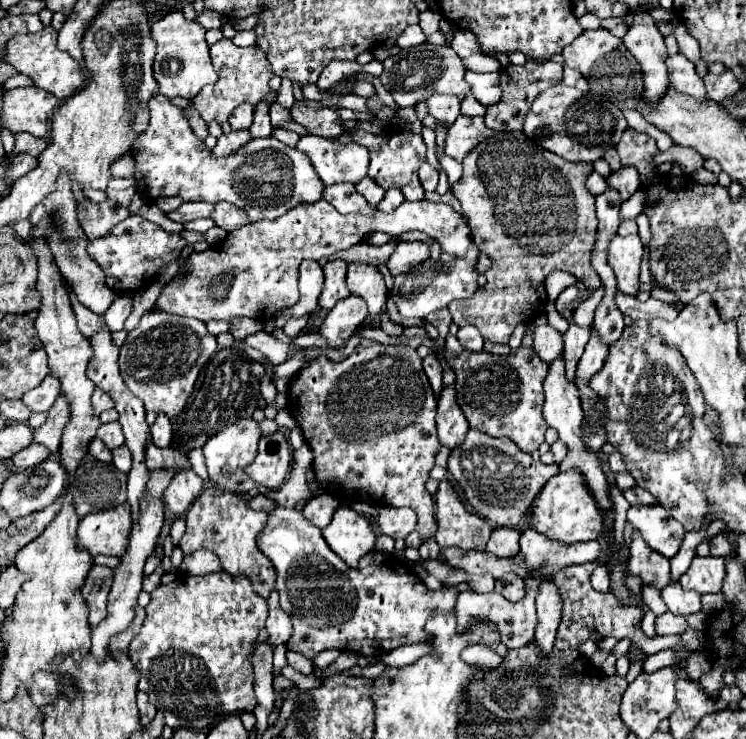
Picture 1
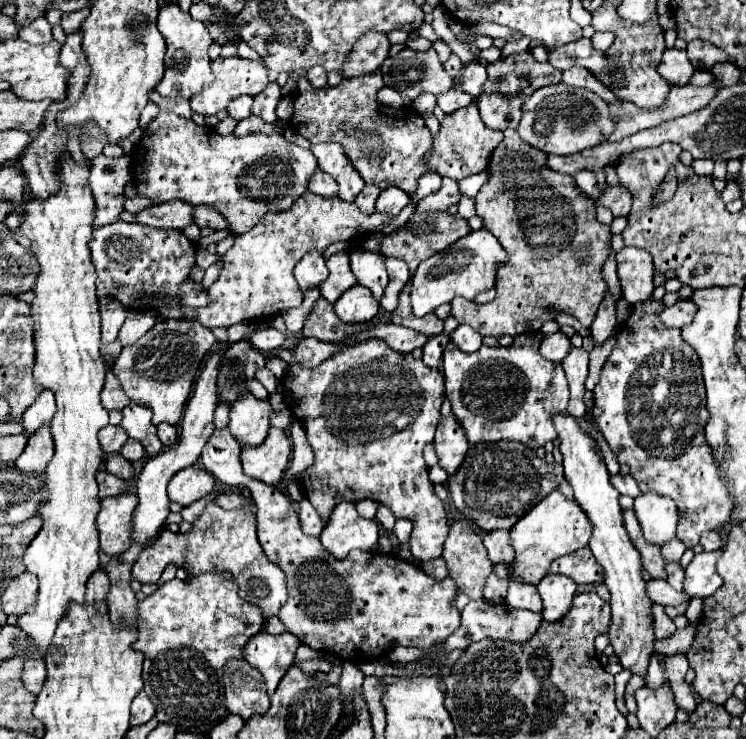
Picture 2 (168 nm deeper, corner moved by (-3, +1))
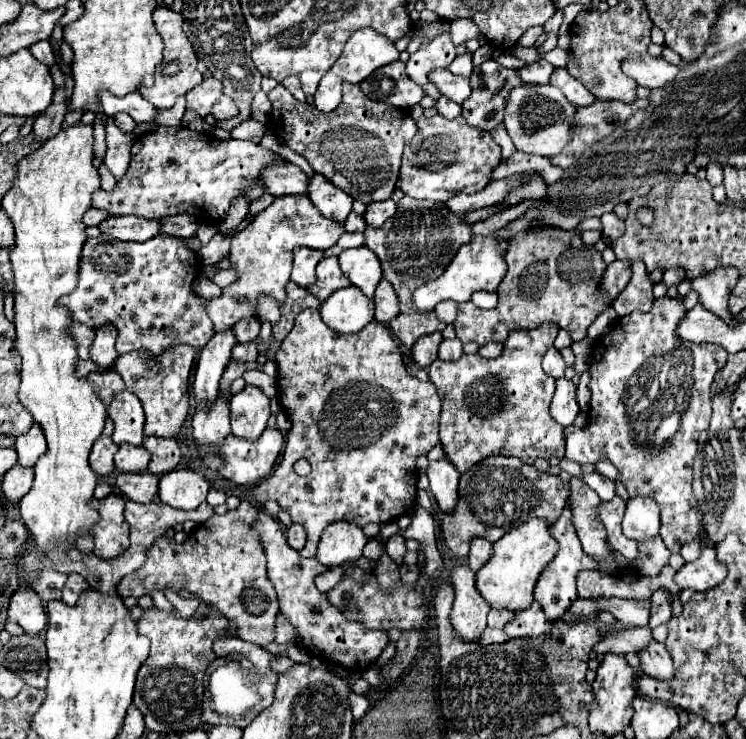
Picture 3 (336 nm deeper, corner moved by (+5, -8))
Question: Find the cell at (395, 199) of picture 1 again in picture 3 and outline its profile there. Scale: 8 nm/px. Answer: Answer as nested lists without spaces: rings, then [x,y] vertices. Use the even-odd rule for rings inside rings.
[[[387,199],[387,201],[379,201],[379,203],[369,203],[363,217],[365,217],[367,225],[381,227],[381,223],[385,223],[389,217],[393,217],[395,211],[397,211],[395,203],[391,199]]]

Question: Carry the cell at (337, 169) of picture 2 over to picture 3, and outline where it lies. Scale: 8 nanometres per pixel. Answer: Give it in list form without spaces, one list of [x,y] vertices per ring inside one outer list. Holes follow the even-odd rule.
[[[315,175],[311,179],[307,197],[311,199],[311,203],[315,207],[319,207],[319,211],[327,219],[333,219],[337,223],[345,223],[347,215],[351,213],[353,199],[349,195],[345,195],[345,191],[333,187],[333,183],[325,181],[321,175]]]

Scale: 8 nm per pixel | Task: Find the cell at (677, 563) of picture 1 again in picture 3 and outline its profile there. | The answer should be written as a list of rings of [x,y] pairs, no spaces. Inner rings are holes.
[[[657,591],[651,597],[651,619],[649,627],[655,629],[661,623],[667,623],[671,619],[671,597],[665,591]]]

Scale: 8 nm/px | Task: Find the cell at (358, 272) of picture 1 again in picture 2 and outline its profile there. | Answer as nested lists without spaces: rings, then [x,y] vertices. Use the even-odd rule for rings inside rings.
[[[365,250],[351,252],[351,272],[357,278],[357,284],[367,286],[373,292],[377,302],[383,298],[383,290],[387,286],[387,270],[383,254]]]

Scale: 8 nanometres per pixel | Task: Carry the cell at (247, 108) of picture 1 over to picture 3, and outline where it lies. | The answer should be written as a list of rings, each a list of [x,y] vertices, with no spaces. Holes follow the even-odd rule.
[[[223,95],[213,107],[211,107],[211,115],[217,119],[217,121],[223,121],[223,119],[231,119],[235,117],[239,111],[237,111],[237,105],[233,103],[231,97]]]

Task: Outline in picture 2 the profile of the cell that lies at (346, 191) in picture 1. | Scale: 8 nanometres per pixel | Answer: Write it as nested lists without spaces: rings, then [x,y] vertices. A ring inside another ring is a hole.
[[[321,170],[315,172],[315,178],[311,178],[311,186],[309,186],[309,190],[313,194],[319,194],[323,198],[337,196],[337,188],[339,188],[339,184],[329,174],[323,174]]]

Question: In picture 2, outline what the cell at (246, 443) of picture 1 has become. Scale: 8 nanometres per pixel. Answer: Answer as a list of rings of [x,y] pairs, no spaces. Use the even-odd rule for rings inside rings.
[[[253,394],[239,398],[229,414],[229,430],[239,446],[259,446],[269,430],[269,402],[257,400]]]

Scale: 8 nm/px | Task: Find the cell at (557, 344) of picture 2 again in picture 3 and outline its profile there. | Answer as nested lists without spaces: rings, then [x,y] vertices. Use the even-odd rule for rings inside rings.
[[[551,347],[551,349],[545,353],[545,357],[543,357],[543,369],[545,369],[547,375],[551,375],[551,377],[555,377],[555,379],[561,379],[561,377],[565,375],[563,357],[561,357],[561,353],[559,353],[555,347]]]

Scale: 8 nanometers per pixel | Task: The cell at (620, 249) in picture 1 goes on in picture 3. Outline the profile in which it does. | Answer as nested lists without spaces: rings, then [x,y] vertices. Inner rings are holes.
[[[631,263],[633,269],[633,277],[629,281],[629,285],[615,297],[613,301],[613,309],[617,311],[619,317],[629,315],[633,311],[641,311],[647,313],[653,307],[653,283],[649,279],[649,271],[647,267],[643,267],[643,263]]]

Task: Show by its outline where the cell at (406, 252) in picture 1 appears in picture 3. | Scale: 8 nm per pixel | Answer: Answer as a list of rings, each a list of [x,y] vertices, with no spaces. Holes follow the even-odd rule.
[[[381,279],[381,283],[375,289],[375,319],[379,323],[389,323],[393,317],[399,315],[399,301],[397,295],[391,287],[391,283],[387,283],[385,279]]]

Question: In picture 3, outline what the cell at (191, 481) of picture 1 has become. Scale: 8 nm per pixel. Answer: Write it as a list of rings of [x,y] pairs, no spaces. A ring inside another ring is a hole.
[[[191,469],[171,471],[163,475],[159,483],[159,499],[165,505],[183,511],[197,509],[205,501],[207,491],[209,483]]]

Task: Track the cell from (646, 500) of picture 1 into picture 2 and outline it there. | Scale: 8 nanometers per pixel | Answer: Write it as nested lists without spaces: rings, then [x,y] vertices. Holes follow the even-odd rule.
[[[621,474],[611,476],[611,484],[619,490],[619,494],[627,494],[631,498],[637,498],[641,494],[635,478],[631,478],[631,476],[621,476]]]

